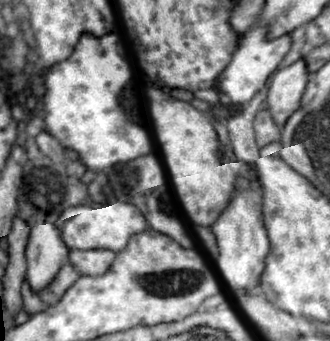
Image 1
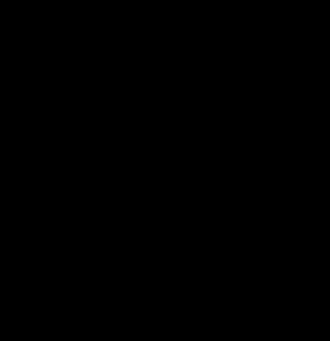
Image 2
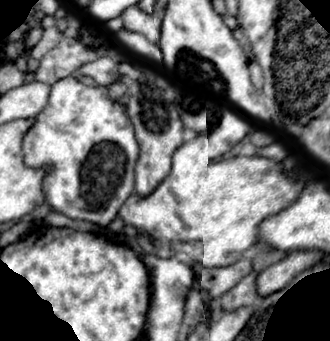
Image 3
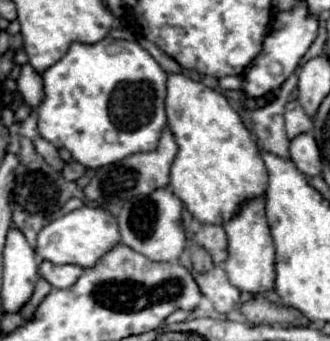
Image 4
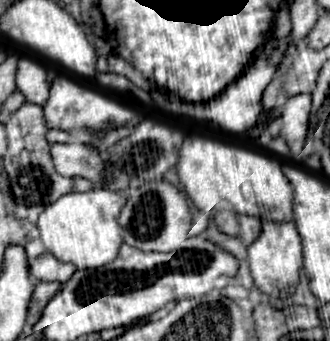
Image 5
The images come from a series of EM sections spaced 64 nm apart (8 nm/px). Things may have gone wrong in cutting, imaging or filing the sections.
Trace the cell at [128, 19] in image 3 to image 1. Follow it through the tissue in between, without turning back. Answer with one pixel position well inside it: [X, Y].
[89, 263]

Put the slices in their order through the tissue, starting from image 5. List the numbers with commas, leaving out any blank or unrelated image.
5, 3, 4, 1

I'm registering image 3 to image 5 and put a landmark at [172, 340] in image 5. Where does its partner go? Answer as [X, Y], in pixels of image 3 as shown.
[283, 56]

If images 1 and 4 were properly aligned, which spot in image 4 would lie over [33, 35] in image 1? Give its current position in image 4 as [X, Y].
[24, 39]

